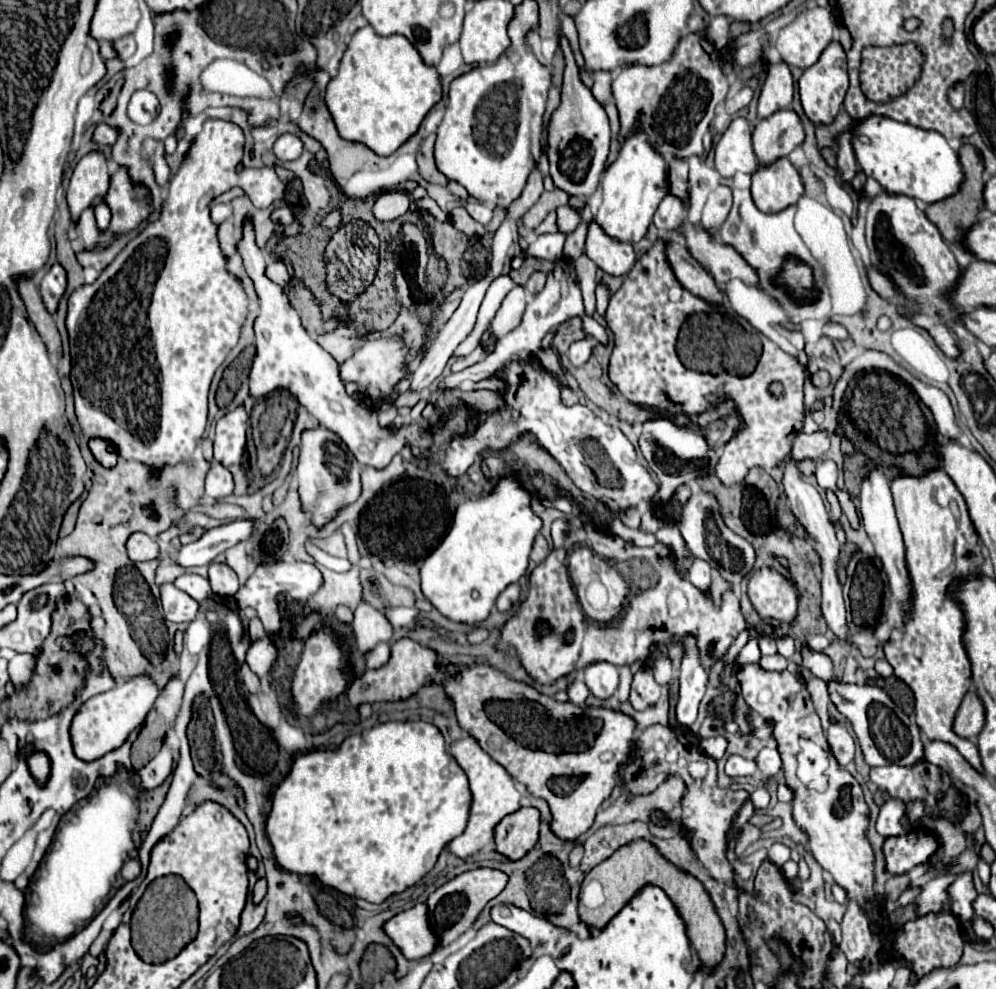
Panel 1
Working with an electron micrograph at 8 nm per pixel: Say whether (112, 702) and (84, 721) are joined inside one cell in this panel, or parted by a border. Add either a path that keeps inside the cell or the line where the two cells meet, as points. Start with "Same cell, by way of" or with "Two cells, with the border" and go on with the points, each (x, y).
Same cell, by way of (108, 713), (86, 719)

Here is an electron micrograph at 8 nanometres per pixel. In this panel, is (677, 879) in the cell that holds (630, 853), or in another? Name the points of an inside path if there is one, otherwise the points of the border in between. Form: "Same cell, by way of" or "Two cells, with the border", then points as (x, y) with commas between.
Same cell, by way of (654, 862)

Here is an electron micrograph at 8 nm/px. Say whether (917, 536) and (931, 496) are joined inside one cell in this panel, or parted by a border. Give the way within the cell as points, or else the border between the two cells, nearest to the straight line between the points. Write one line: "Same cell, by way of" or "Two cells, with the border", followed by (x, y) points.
Same cell, by way of (921, 514)

